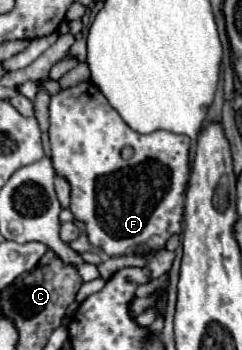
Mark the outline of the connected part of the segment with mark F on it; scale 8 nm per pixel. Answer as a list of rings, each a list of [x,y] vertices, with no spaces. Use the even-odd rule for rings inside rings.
[[[91,80],[79,82],[77,86],[53,94],[49,114],[53,168],[71,184],[71,212],[77,220],[83,220],[87,224],[85,234],[89,236],[89,242],[101,248],[107,256],[165,248],[165,242],[175,232],[181,232],[185,184],[189,178],[191,138],[167,130],[155,130],[151,134],[139,134],[131,130]],[[125,146],[133,148],[133,156],[129,160],[121,158],[121,150]]]

